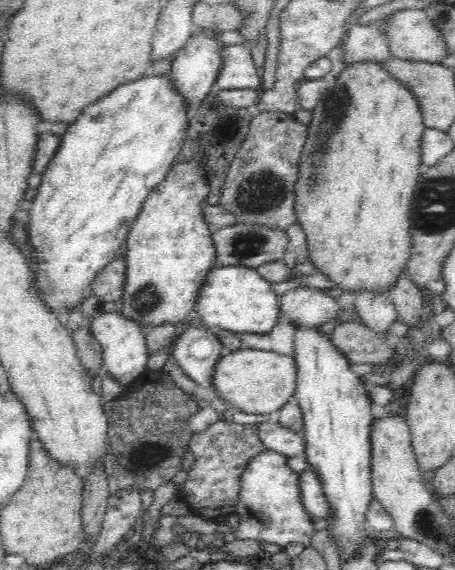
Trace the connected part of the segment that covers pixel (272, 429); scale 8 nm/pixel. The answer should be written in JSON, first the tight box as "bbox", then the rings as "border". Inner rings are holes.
{"bbox":[254,419,305,458],"border":[[[263,419],[258,425],[254,425],[254,434],[259,437],[259,441],[263,442],[266,449],[287,458],[297,453],[304,454],[305,440],[302,432],[297,434],[283,428],[279,423]]]}

